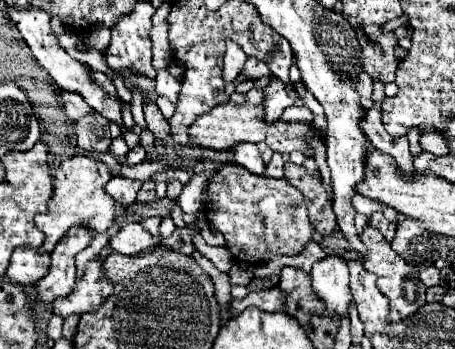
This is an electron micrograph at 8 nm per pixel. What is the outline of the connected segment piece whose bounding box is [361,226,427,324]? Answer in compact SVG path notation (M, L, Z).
M367 226L361 234L361 240L367 246L365 268L377 276L377 288L389 298L389 322L393 324L393 322L399 322L399 320L415 314L427 302L425 300L427 286L419 280L419 272L415 268L411 268L409 264L405 264L405 260L401 260L401 256L391 250L389 242L381 236L381 232Z

